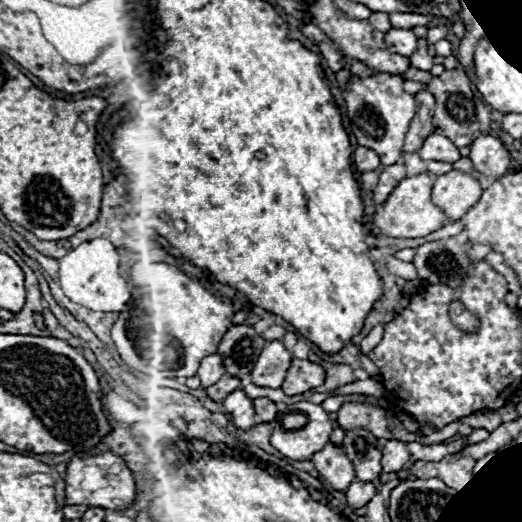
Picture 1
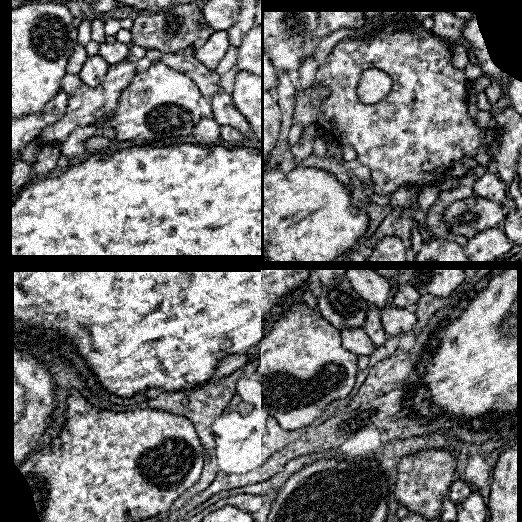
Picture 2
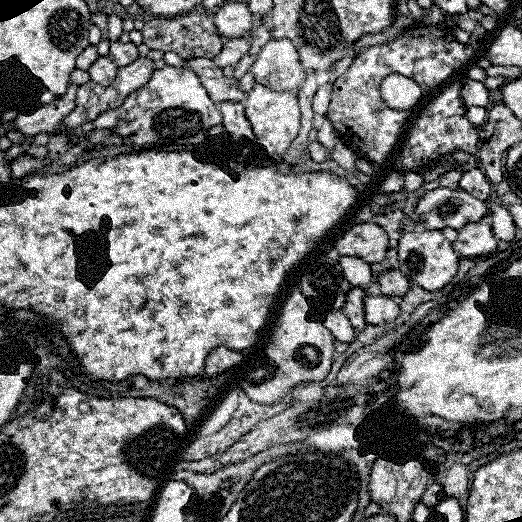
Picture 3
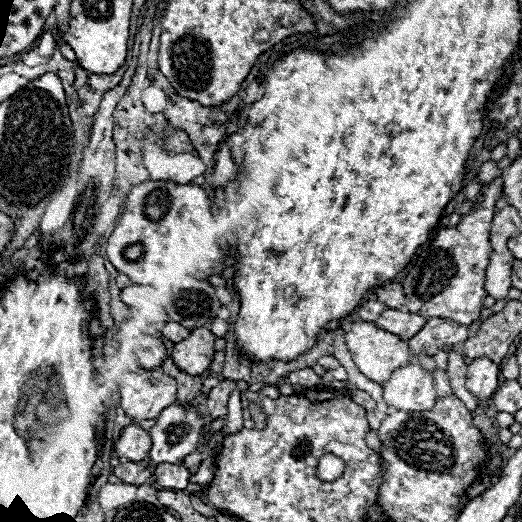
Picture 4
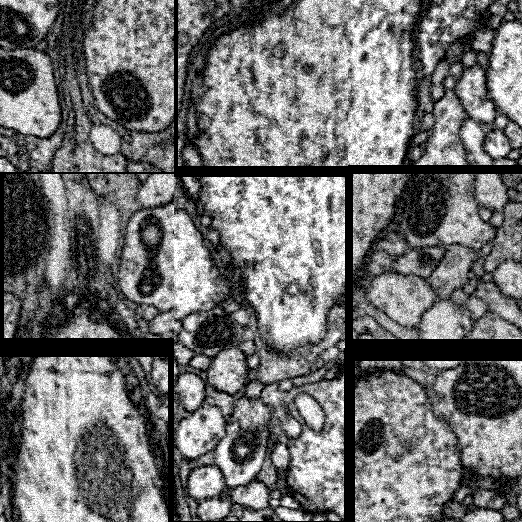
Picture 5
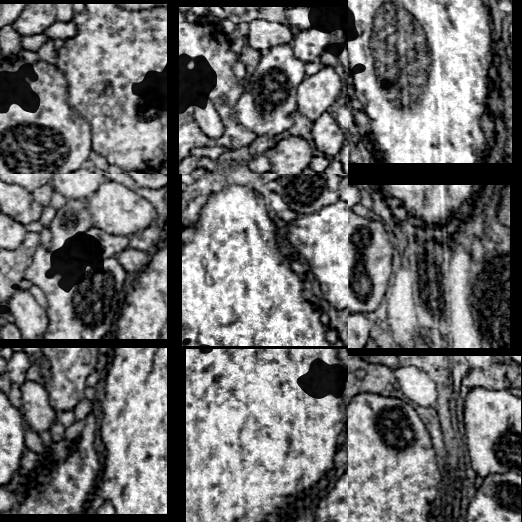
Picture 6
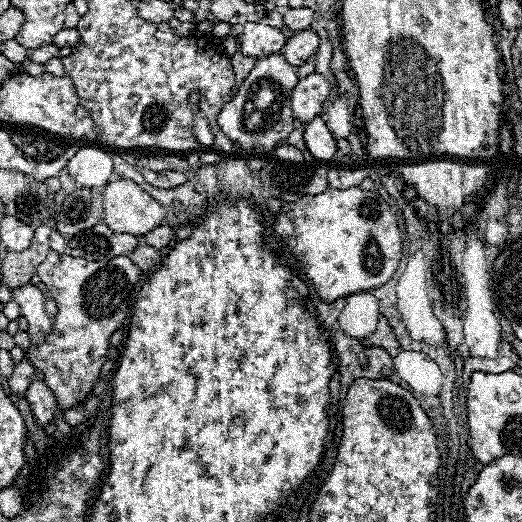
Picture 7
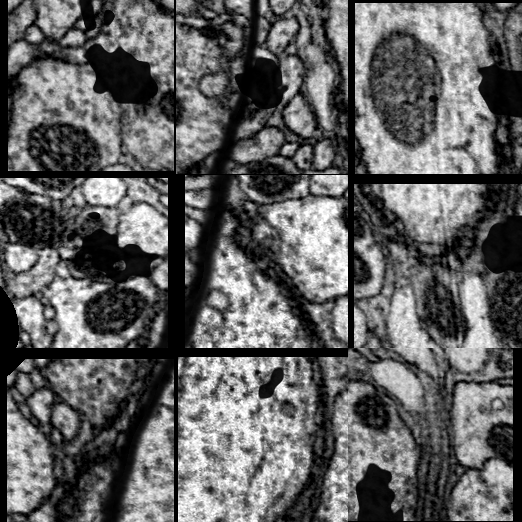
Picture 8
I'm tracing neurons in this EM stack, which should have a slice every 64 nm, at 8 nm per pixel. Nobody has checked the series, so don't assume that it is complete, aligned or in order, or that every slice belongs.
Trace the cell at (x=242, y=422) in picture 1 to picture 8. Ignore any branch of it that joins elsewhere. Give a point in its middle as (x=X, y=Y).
(x=324, y=150)

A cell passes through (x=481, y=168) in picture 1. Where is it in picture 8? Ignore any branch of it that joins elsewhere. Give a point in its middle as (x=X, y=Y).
(x=20, y=258)

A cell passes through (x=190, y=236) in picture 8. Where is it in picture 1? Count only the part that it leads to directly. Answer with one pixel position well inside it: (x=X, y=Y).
(x=408, y=211)

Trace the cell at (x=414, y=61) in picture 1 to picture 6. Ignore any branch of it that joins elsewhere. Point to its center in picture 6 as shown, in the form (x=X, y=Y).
(x=10, y=334)

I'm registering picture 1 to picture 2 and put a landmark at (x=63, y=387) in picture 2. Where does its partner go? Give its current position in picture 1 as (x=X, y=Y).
(x=102, y=87)

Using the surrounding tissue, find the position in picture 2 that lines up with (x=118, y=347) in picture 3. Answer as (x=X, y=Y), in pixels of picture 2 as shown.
(x=126, y=361)

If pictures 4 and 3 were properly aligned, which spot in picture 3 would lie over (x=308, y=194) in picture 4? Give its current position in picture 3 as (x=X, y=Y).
(x=196, y=274)

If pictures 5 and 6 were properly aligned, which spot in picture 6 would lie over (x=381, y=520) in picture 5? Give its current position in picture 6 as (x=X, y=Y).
(x=136, y=20)

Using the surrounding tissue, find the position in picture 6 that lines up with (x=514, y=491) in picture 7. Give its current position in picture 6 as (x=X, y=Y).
(x=512, y=506)

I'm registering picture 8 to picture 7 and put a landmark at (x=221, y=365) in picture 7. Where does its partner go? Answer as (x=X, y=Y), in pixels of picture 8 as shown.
(x=204, y=374)

